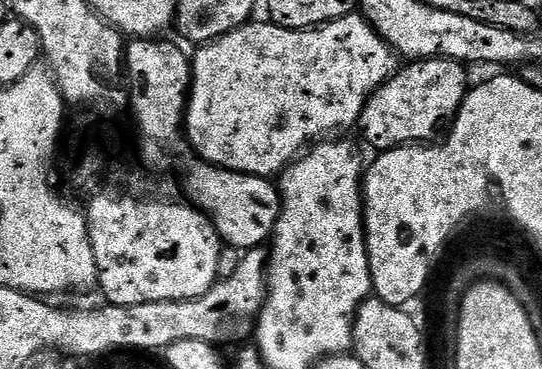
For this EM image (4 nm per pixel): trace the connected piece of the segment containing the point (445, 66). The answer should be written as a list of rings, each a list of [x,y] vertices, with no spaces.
[[[434,57],[432,59],[422,59],[414,61],[408,66],[410,69],[402,68],[394,77],[389,78],[381,88],[373,93],[372,97],[361,112],[359,130],[365,136],[365,141],[369,145],[374,145],[374,150],[384,151],[398,147],[409,147],[414,143],[425,143],[437,133],[437,128],[441,124],[456,117],[461,109],[461,104],[466,93],[471,88],[471,80],[465,72],[466,66],[460,61],[448,61],[446,57]]]

